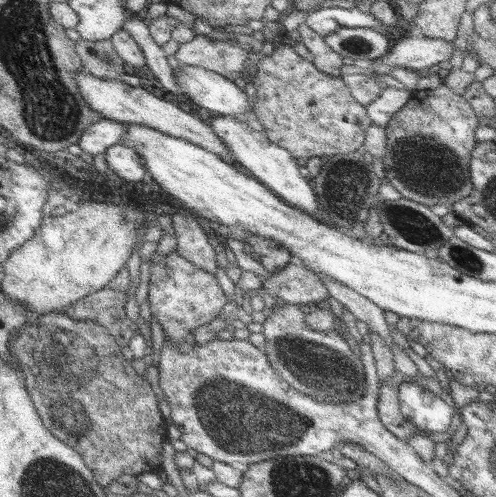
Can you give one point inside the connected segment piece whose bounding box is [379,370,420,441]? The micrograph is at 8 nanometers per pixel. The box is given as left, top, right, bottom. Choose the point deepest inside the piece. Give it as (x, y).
(389, 406)

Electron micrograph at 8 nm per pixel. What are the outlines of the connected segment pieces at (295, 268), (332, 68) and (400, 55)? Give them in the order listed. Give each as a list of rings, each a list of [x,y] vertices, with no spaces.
[[[290,263],[267,278],[264,288],[274,298],[282,297],[288,305],[318,304],[333,297],[323,279],[303,264]]]
[[[307,22],[304,23],[298,30],[302,35],[301,42],[310,50],[314,56],[314,62],[316,66],[319,66],[323,71],[326,71],[328,74],[334,75],[335,77],[341,77],[340,68],[344,66],[344,55],[336,52],[326,40],[327,36],[316,32]]]
[[[417,33],[405,36],[386,56],[370,63],[378,74],[391,74],[397,68],[421,71],[454,58],[456,46],[440,38],[430,38]]]

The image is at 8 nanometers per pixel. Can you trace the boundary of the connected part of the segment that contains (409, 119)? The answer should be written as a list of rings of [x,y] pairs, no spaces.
[[[441,84],[434,90],[418,90],[412,100],[394,116],[388,126],[389,146],[384,158],[388,181],[406,199],[432,207],[435,205],[455,205],[469,198],[474,184],[471,182],[470,164],[472,154],[478,145],[475,131],[479,126],[479,116],[464,95],[456,94],[448,85]]]

